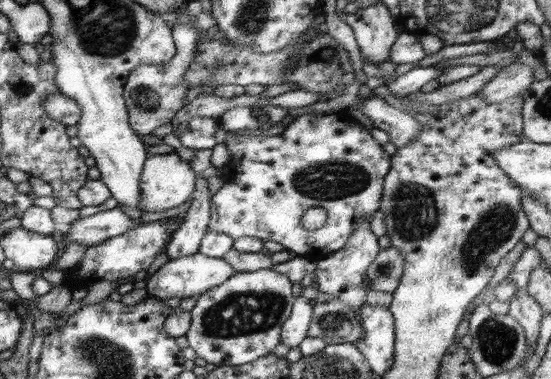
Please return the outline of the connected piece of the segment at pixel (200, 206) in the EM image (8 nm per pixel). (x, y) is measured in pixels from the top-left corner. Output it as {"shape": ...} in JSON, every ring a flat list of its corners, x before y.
{"shape":[[210,172,196,176,196,193,192,193,192,205,185,212,183,223,171,236,165,252,171,260,181,256,198,253,201,240,204,238,211,215,211,196,209,190]]}

